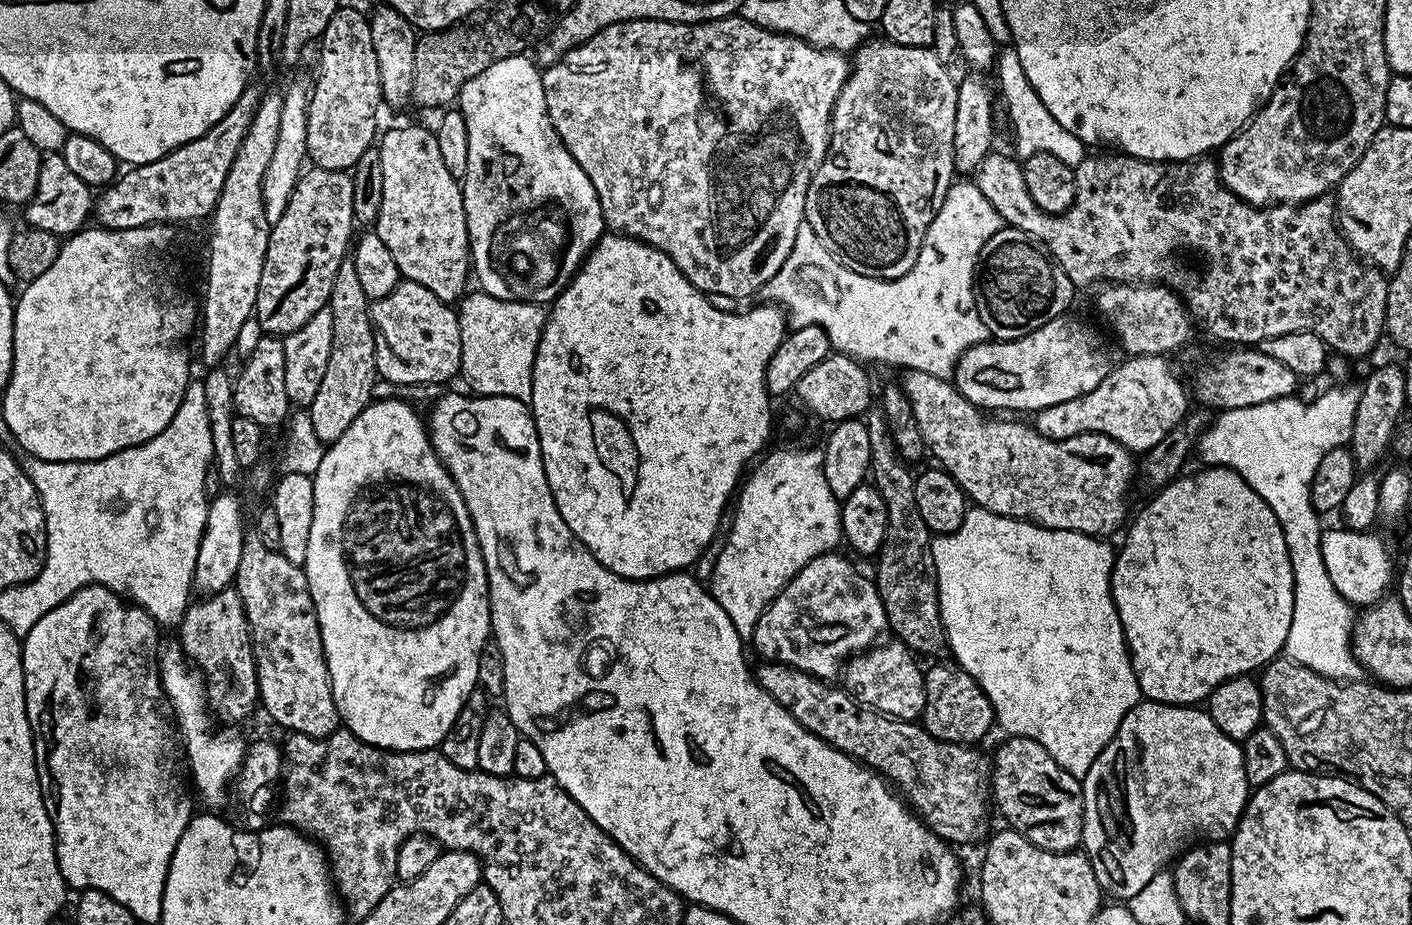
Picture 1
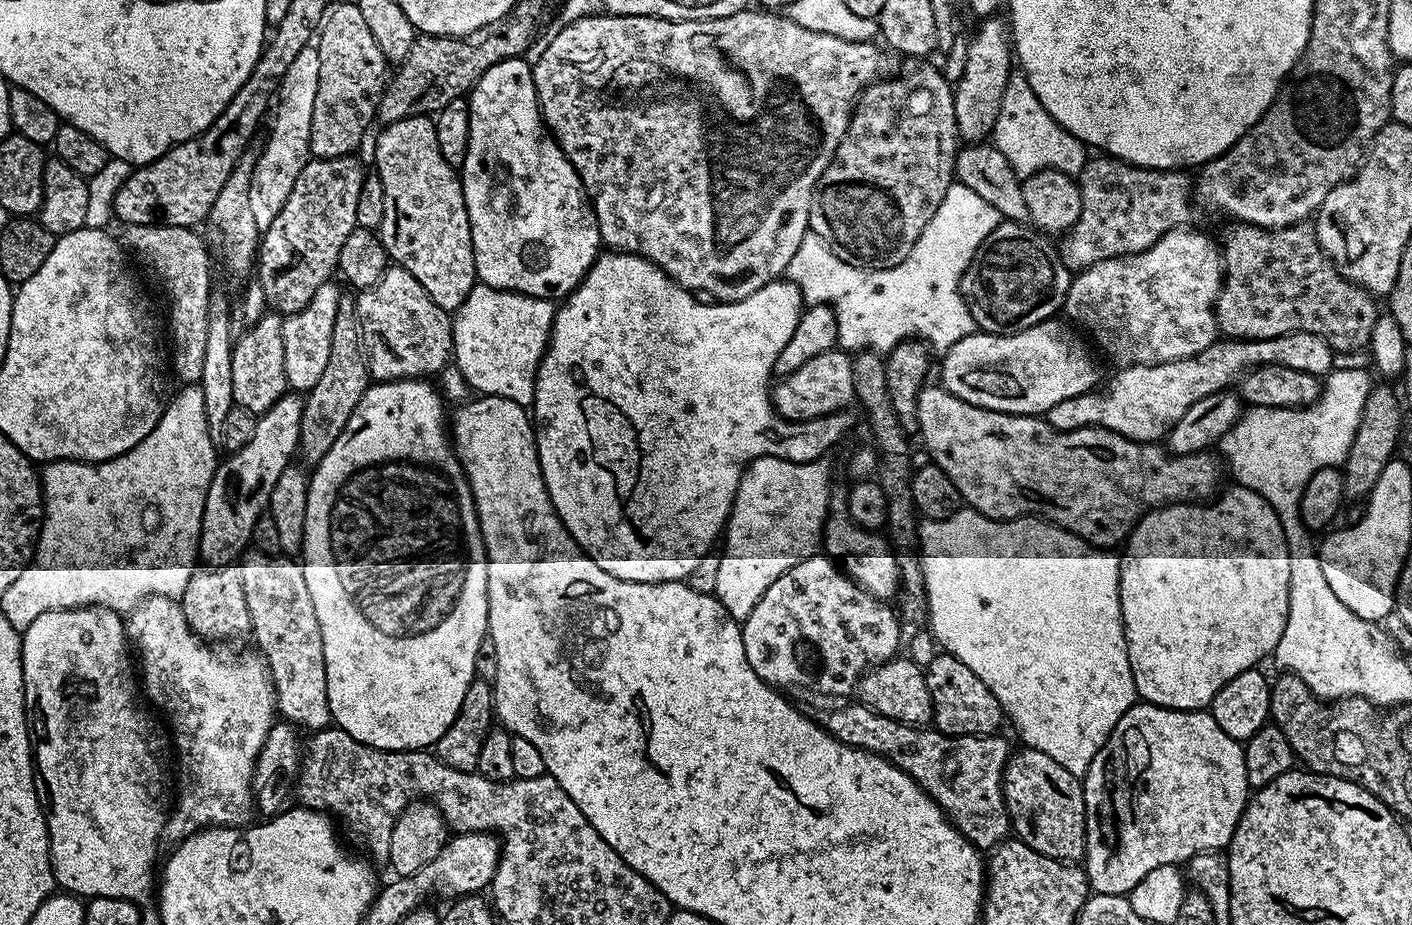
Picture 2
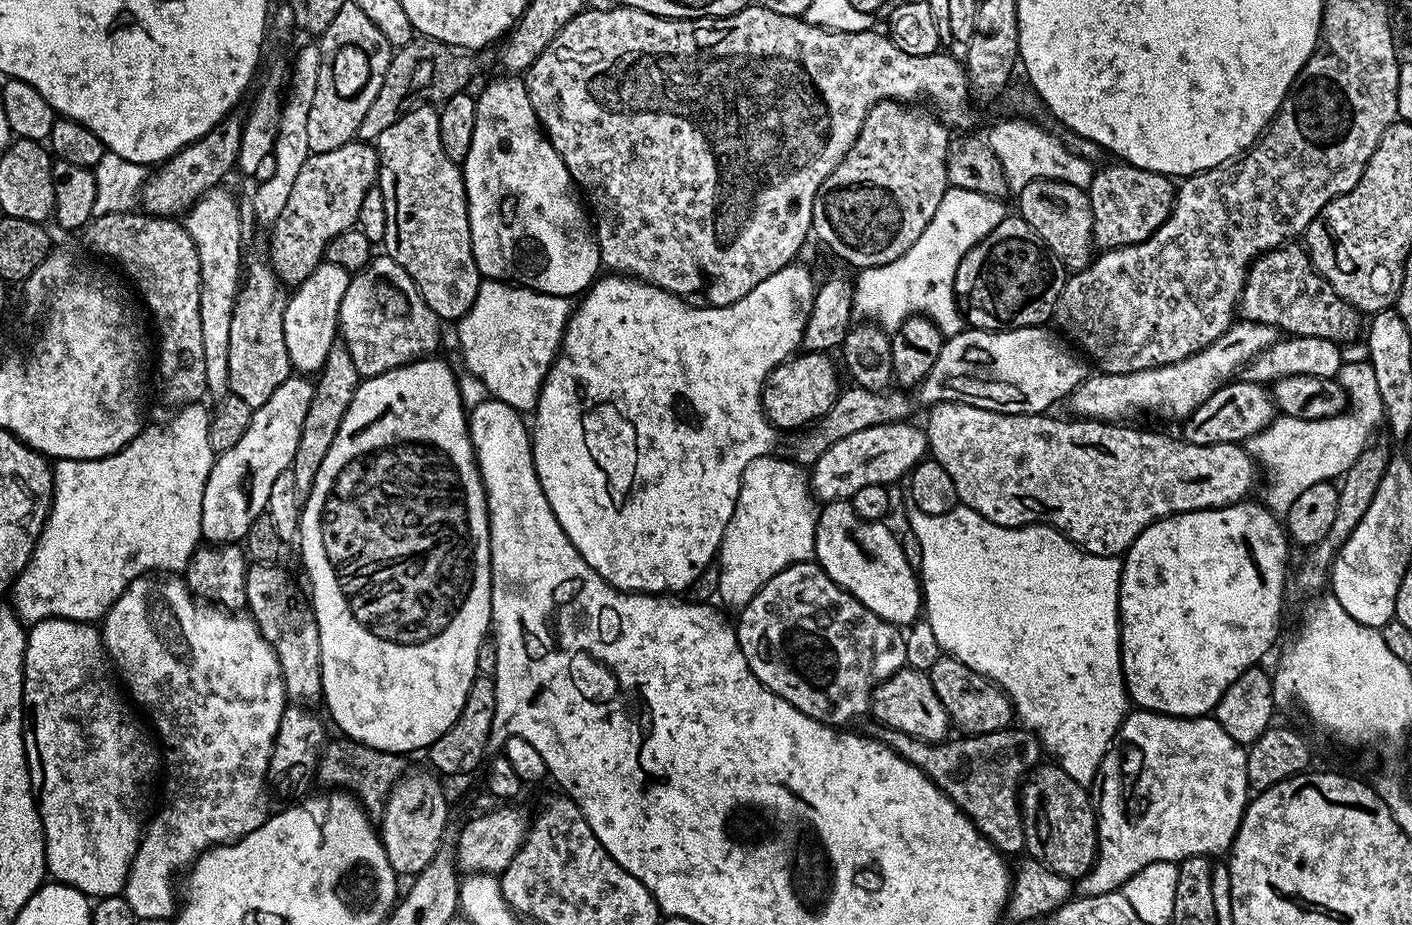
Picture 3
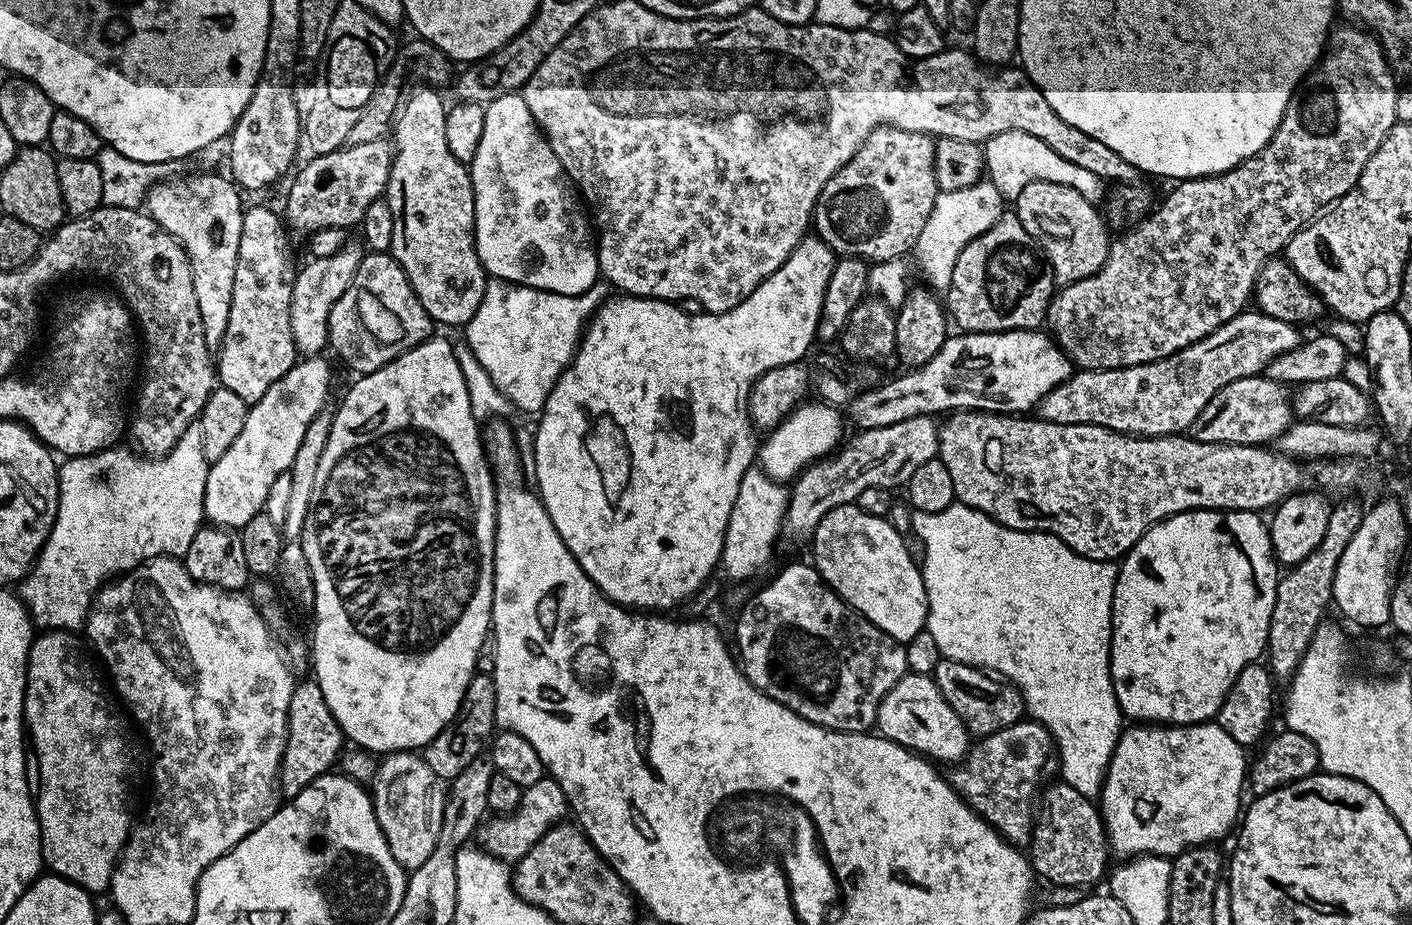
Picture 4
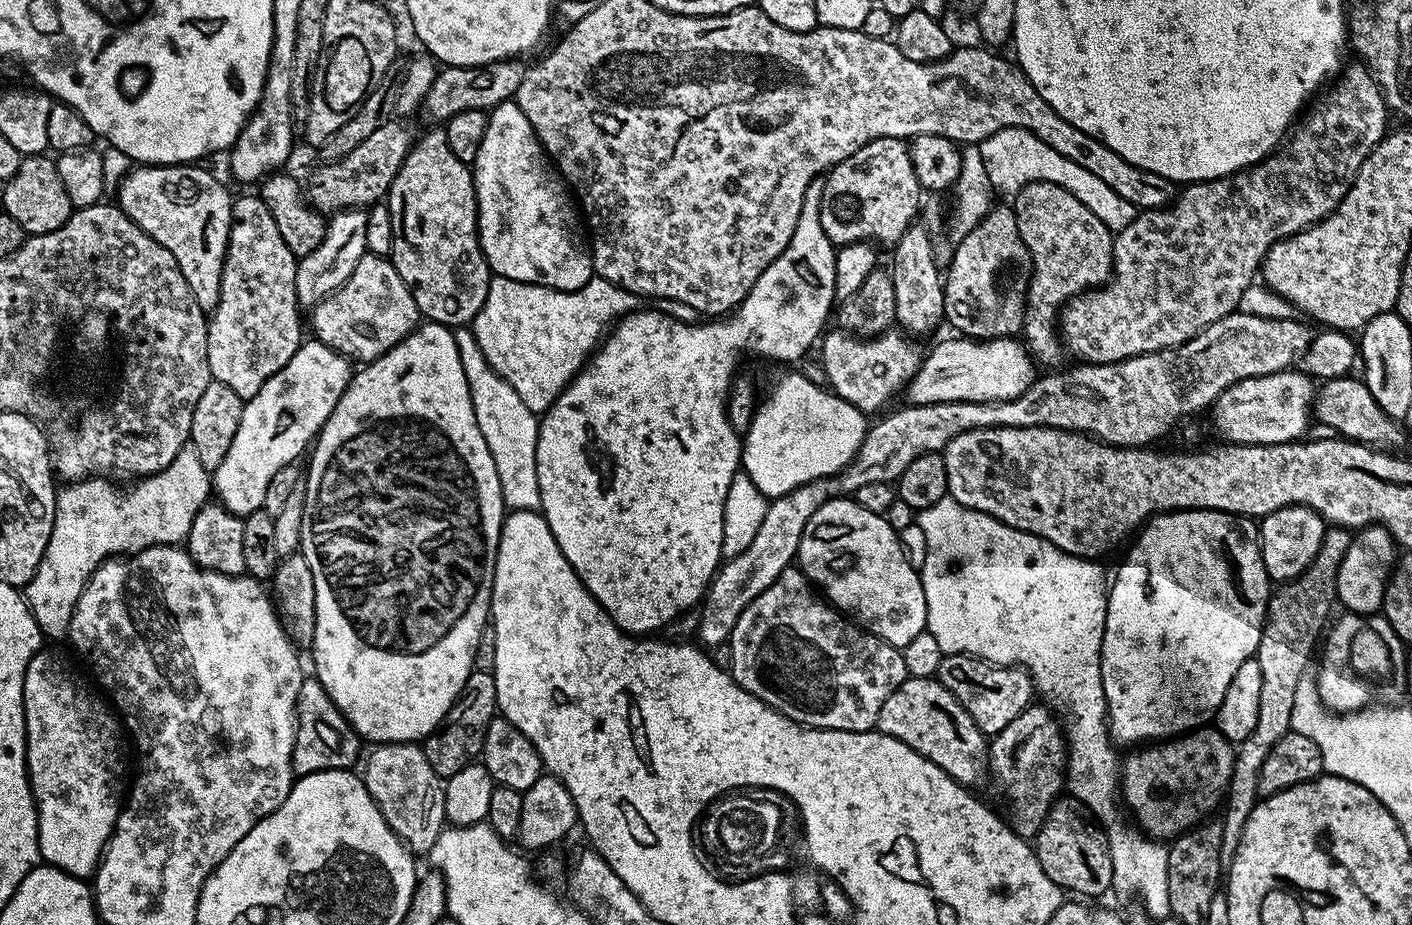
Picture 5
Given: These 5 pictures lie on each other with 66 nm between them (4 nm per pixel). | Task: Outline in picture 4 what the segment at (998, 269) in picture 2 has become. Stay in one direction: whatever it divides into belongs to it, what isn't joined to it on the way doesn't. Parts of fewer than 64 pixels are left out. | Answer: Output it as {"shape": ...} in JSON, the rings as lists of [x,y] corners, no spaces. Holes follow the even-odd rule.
{"shape":[[[1005,211],[1004,215],[998,218],[998,222],[994,222],[994,226],[990,226],[990,230],[986,230],[986,234],[982,234],[978,238],[974,238],[966,246],[966,250],[962,250],[962,254],[958,254],[958,262],[954,262],[954,274],[950,278],[950,286],[946,293],[946,312],[950,317],[951,323],[956,324],[961,333],[966,332],[1022,332],[1025,330],[1036,330],[1045,323],[1048,315],[1048,303],[1051,302],[1054,295],[1054,277],[1051,268],[1042,259],[1041,253],[1038,251],[1037,245],[1030,238],[1030,234],[1026,234],[1026,230],[1022,226],[1022,222],[1017,218],[1015,211]]]}

